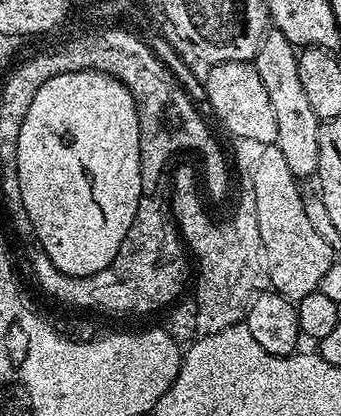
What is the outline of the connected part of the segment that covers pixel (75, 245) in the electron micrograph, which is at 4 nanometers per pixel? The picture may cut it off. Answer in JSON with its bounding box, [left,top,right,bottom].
[16,69,143,276]

